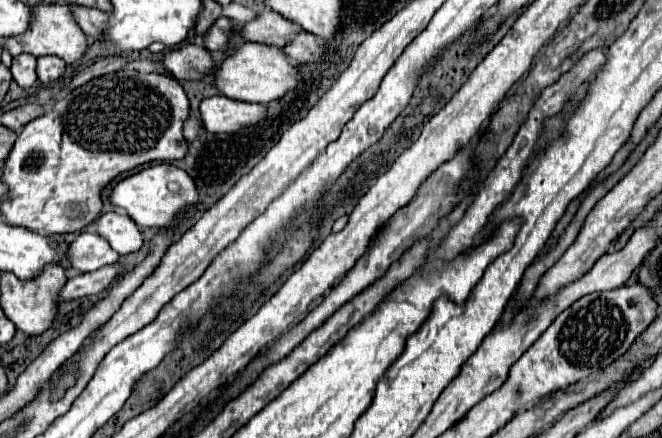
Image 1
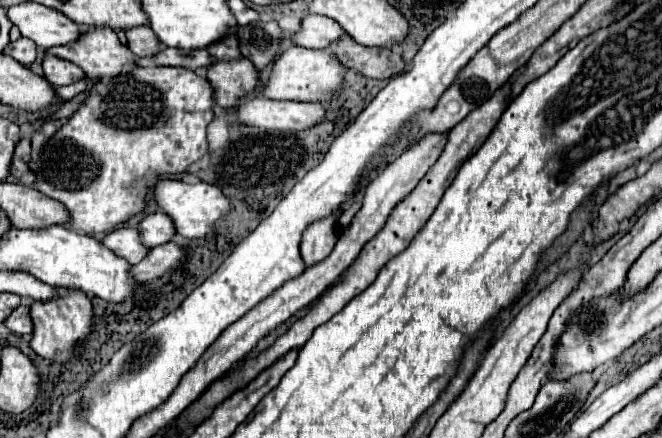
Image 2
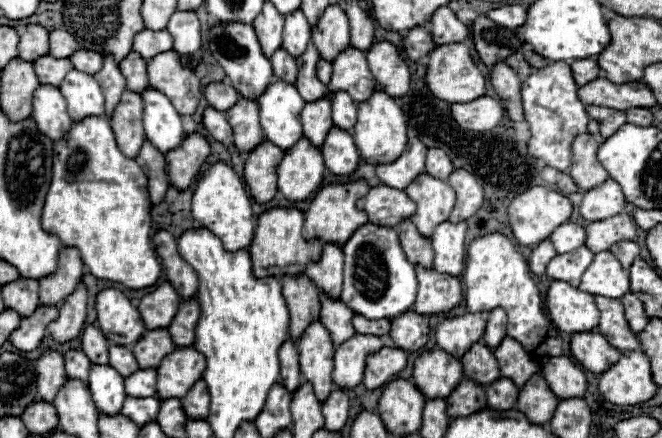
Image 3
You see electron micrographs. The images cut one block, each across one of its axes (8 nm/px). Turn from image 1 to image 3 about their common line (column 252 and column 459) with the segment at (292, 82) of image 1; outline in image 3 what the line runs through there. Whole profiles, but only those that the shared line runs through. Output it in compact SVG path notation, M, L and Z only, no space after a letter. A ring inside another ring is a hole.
M462 42L456 44L444 44L436 46L436 50L430 52L428 72L426 72L426 84L430 92L434 92L436 98L448 102L448 104L460 104L476 100L486 94L486 78L472 60L470 48Z

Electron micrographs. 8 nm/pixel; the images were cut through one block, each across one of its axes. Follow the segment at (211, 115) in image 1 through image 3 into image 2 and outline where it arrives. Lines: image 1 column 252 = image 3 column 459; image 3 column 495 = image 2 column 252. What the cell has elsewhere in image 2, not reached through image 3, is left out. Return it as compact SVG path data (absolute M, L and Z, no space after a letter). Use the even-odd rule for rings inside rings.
M252 98L240 100L234 108L240 124L264 130L304 130L324 120L326 108L318 102L292 102Z

